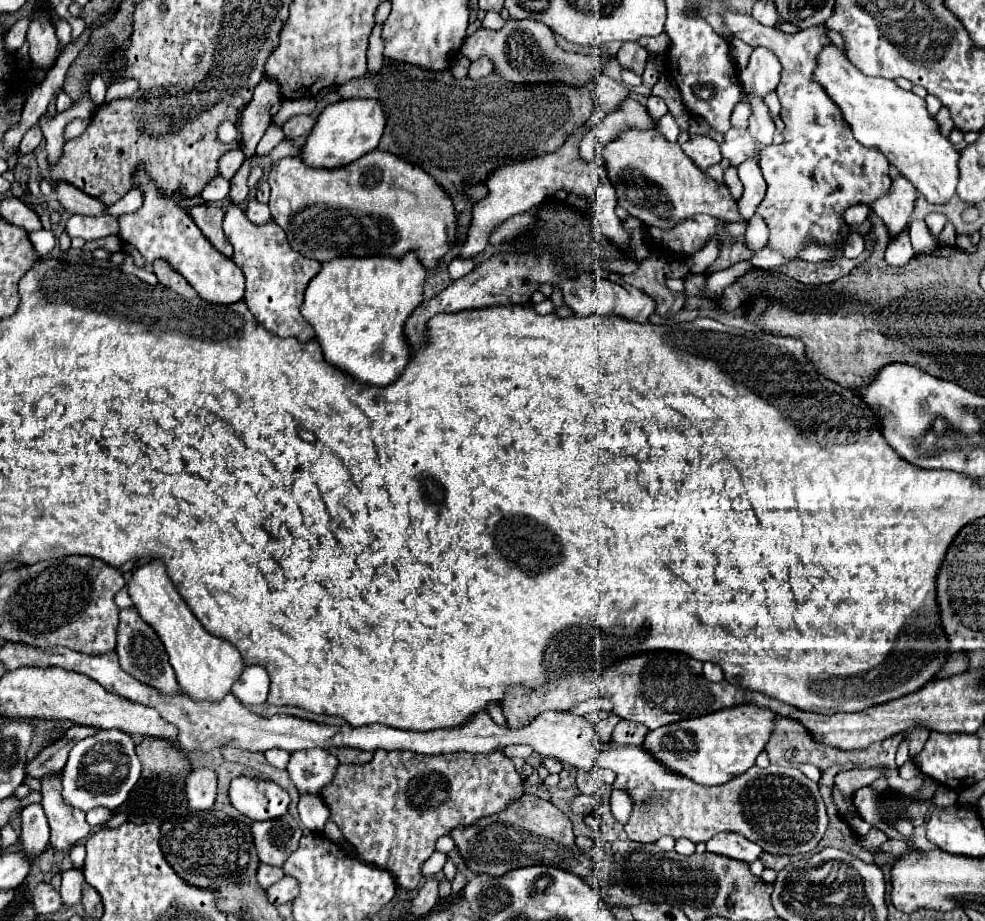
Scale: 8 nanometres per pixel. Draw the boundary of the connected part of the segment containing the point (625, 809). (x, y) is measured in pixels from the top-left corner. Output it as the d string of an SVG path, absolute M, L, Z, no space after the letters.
M612 791L610 797L610 809L612 809L612 817L618 823L626 823L630 819L630 811L632 811L632 799L626 791Z

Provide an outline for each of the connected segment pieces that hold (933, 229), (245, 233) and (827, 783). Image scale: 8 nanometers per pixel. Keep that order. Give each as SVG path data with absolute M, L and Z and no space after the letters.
M933 212L928 214L924 221L926 225L928 225L928 229L930 229L930 233L932 233L932 237L934 239L938 239L940 237L940 233L942 233L942 229L944 229L944 225L947 223L947 217L939 212Z
M230 205L226 211L224 233L234 245L232 261L242 269L246 277L244 301L250 313L258 319L258 323L262 323L268 331L276 333L278 337L296 337L298 341L304 343L314 339L316 333L302 317L300 305L310 279L320 271L320 263L294 251L284 231L278 225L274 225L274 221L254 225L236 205Z
M834 765L834 767L830 767L830 769L826 769L824 773L822 773L822 779L820 779L820 793L822 793L822 799L826 801L826 803L832 803L832 797L830 797L830 787L832 787L832 783L834 783L834 777L836 777L836 773L840 773L840 771L848 771L850 769L850 765L842 765L842 767L838 767L838 765Z

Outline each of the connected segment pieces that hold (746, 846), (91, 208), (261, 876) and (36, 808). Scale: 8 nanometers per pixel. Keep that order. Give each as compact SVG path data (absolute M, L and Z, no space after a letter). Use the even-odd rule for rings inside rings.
M718 833L718 835L714 835L706 843L706 851L724 855L728 859L752 863L752 861L758 859L758 855L760 855L762 849L758 845L754 845L752 841L744 839L742 835L736 835L736 833Z
M58 181L58 201L60 205L68 211L68 213L78 213L78 215L92 215L92 217L100 217L106 215L106 205L86 193L82 193L80 189L76 189L74 185L68 185L64 181Z
M260 863L258 867L258 883L268 889L270 885L274 885L276 881L280 881L284 877L282 873L282 867L274 867L274 865L266 865L266 863Z
M32 803L22 809L22 835L20 843L24 847L24 853L32 859L36 859L48 845L50 839L50 825L44 815L44 809L40 803Z

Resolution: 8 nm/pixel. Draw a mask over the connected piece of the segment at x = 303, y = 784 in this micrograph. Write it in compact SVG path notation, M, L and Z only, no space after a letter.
M326 749L294 751L288 761L288 773L300 795L314 795L334 779L338 759Z

